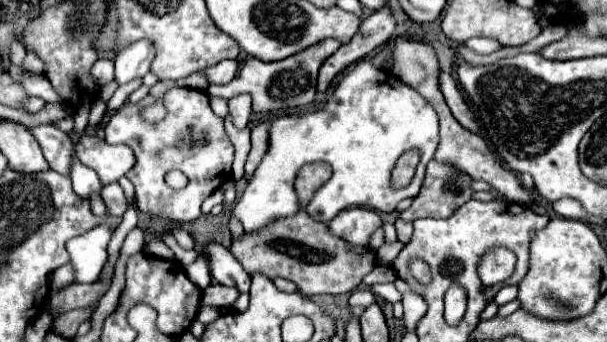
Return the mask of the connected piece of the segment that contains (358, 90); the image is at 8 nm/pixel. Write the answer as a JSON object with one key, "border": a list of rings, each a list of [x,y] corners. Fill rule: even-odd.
{"border":[[[363,59],[345,73],[323,109],[315,113],[283,115],[271,123],[267,153],[233,207],[233,215],[241,219],[247,233],[259,231],[271,221],[295,215],[301,209],[295,193],[295,177],[305,163],[327,161],[333,165],[331,179],[315,191],[305,207],[305,211],[321,223],[331,221],[347,207],[369,207],[391,213],[401,199],[417,197],[423,185],[425,165],[433,159],[439,145],[437,113],[415,89],[405,83],[387,83],[387,79],[387,71]],[[409,149],[417,149],[421,155],[417,173],[409,187],[394,189],[391,171],[397,159]]]}

